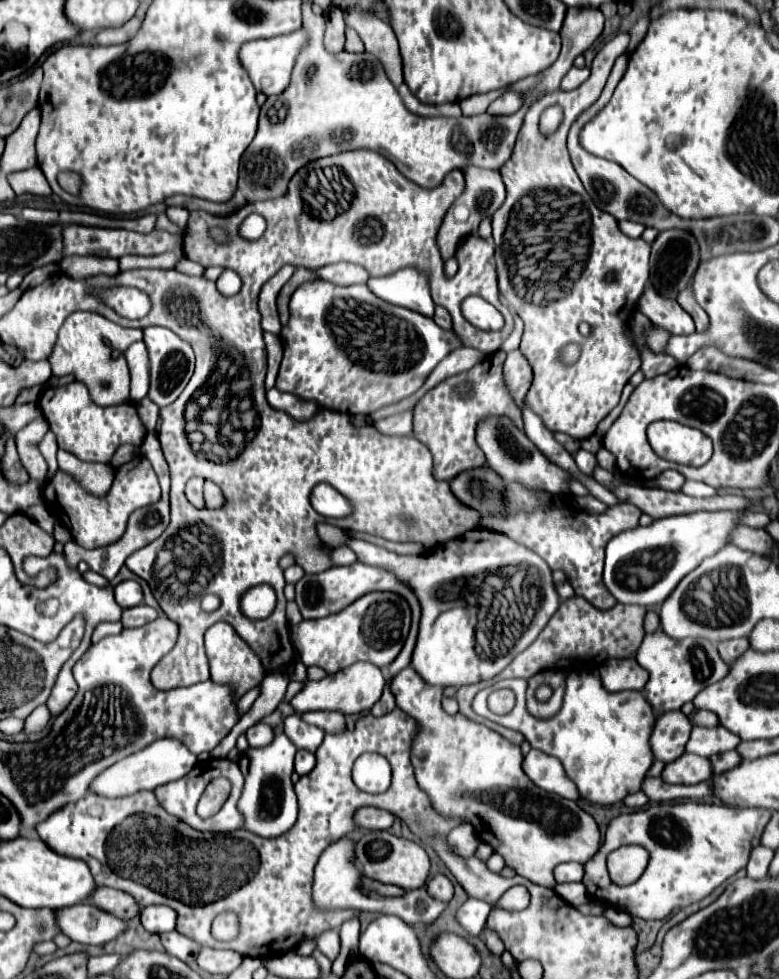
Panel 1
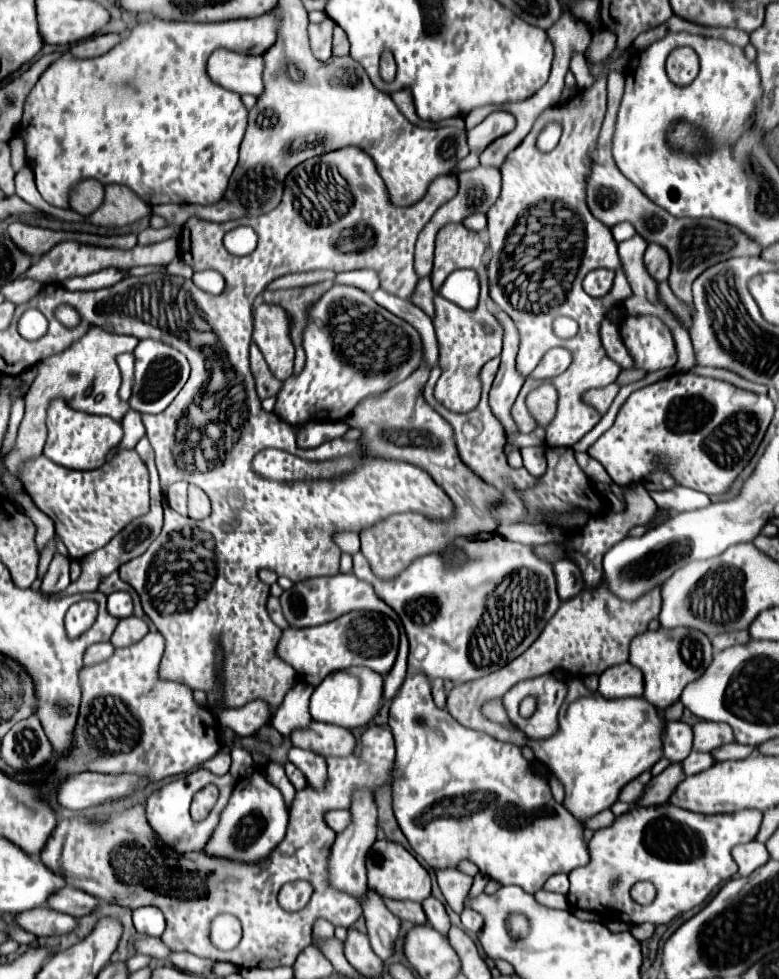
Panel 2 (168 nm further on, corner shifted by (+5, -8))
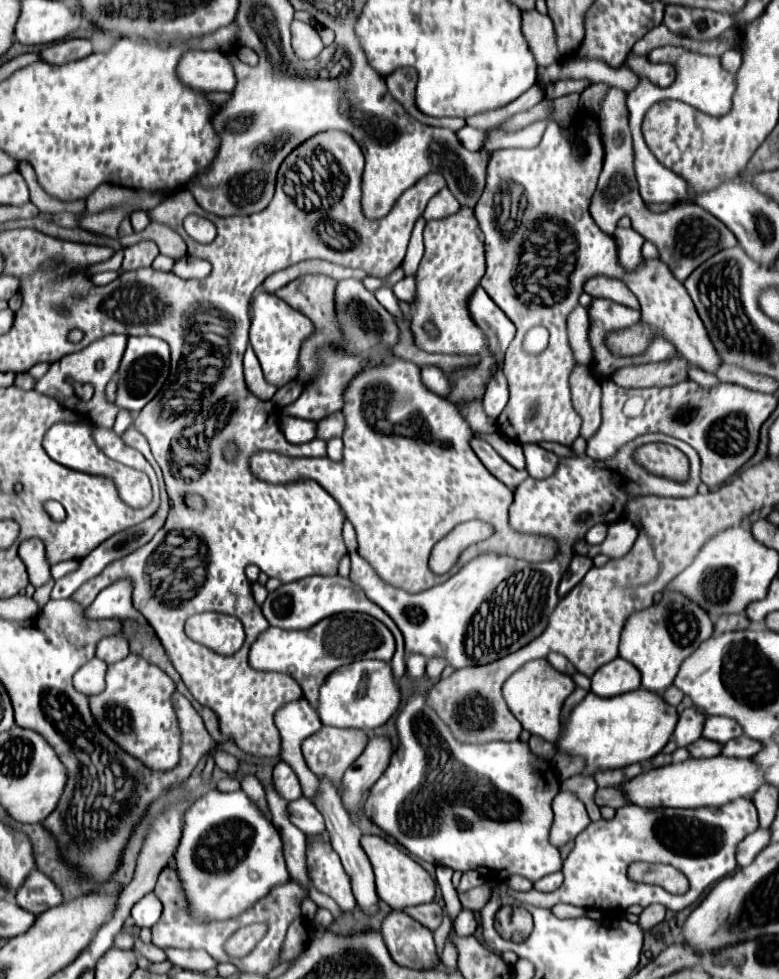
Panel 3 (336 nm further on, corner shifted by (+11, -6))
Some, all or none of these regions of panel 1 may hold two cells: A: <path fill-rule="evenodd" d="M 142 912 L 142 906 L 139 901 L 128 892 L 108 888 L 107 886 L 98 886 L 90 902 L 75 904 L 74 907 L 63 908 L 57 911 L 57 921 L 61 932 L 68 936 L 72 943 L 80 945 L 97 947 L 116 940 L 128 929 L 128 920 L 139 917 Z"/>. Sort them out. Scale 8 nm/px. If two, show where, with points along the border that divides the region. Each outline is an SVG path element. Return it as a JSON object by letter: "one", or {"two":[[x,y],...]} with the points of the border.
{"A":{"two":[[90,902],[109,911],[127,921]]}}

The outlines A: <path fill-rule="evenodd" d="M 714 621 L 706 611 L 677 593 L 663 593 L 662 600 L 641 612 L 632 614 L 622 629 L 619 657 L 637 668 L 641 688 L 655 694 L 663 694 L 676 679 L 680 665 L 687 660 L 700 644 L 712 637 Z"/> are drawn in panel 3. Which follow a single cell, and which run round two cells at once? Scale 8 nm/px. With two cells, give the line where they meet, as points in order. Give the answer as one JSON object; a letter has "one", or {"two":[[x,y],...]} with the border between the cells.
{"A":"one"}

